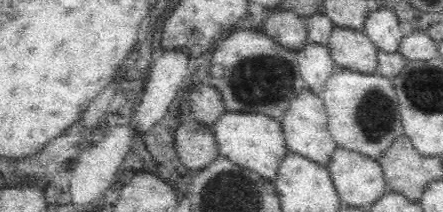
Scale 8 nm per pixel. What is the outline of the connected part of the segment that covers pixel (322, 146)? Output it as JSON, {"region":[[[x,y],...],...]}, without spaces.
{"region":[[[307,89],[290,101],[290,107],[288,107],[286,115],[282,117],[280,125],[287,151],[304,156],[319,164],[326,164],[332,159],[337,146],[327,128],[327,108],[321,97],[314,92]]]}

